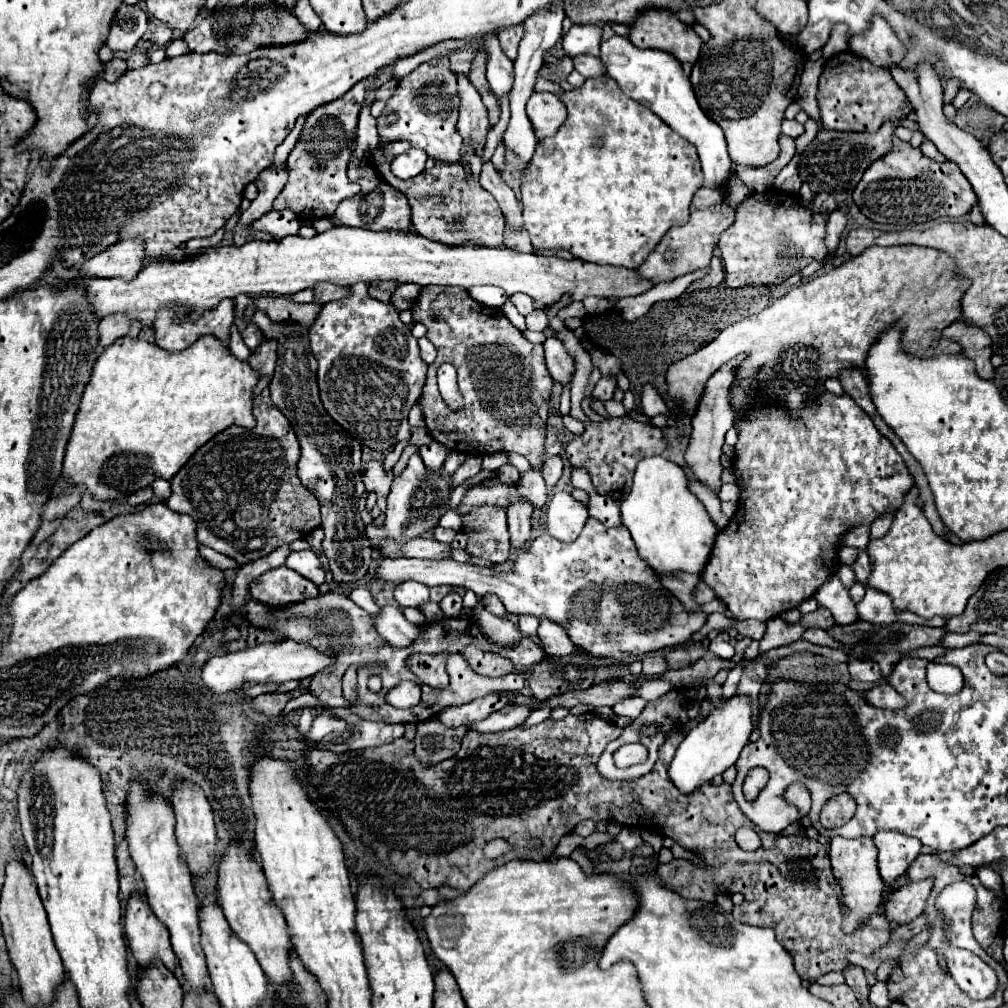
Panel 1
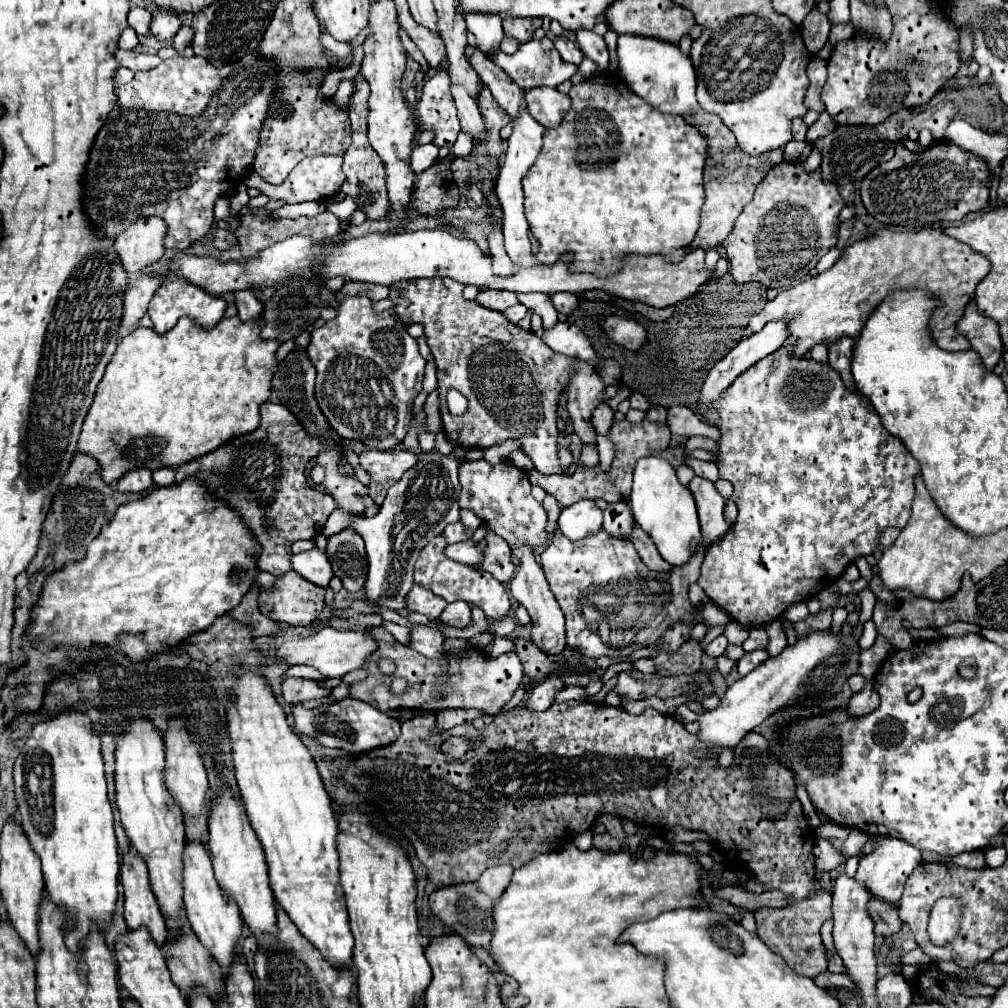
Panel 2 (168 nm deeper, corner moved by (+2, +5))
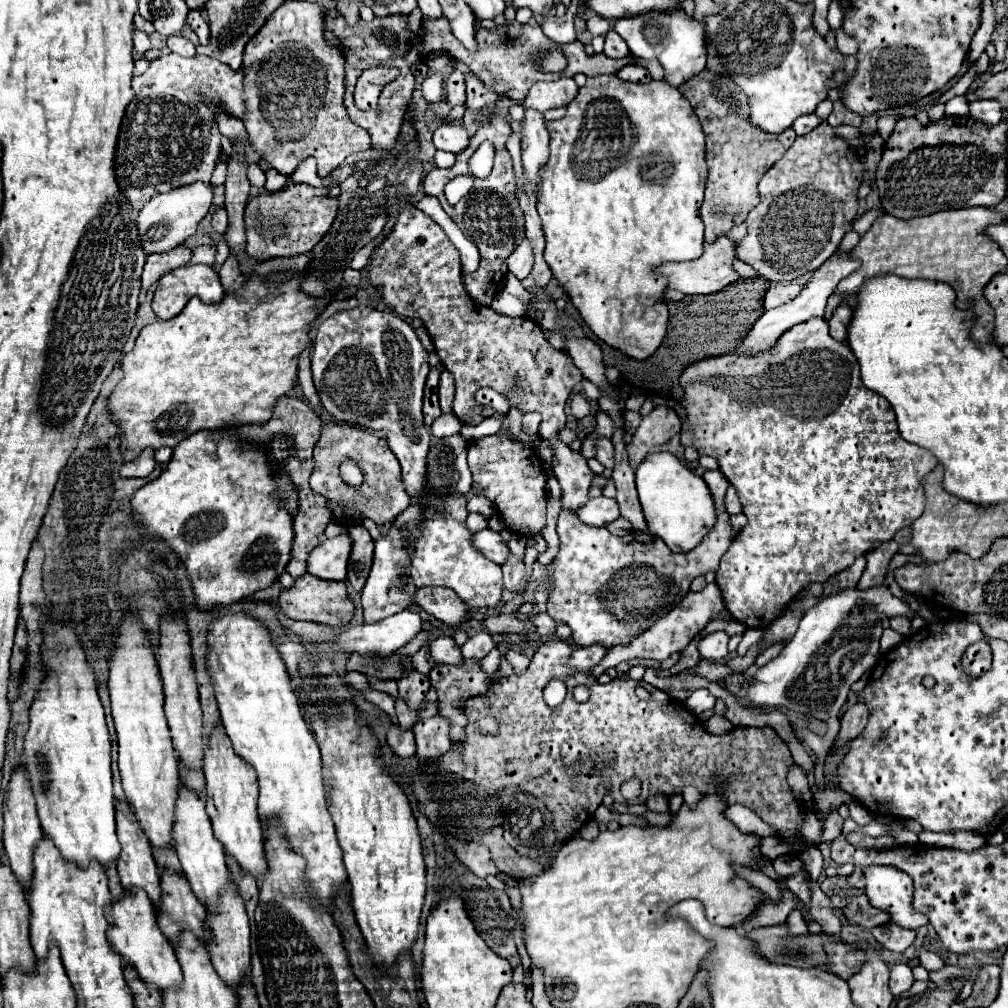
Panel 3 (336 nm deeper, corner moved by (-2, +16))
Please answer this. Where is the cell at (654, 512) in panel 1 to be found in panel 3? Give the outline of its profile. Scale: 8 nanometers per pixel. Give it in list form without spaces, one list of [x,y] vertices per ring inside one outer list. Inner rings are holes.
[[[670,452],[648,456],[636,468],[636,486],[650,534],[662,538],[672,552],[690,552],[716,524],[716,510],[702,476],[688,470]]]

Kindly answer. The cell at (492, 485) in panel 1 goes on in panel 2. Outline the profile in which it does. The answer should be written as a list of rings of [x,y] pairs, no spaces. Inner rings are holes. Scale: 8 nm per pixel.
[[[484,459],[474,461],[474,463],[464,461],[460,465],[458,477],[462,485],[460,501],[458,501],[460,509],[474,511],[482,521],[492,525],[496,535],[506,539],[510,547],[512,543],[518,543],[520,539],[524,539],[526,543],[532,543],[532,547],[544,545],[548,541],[548,533],[546,533],[548,513],[542,507],[542,503],[538,503],[530,495],[530,481],[522,469],[514,467],[510,461],[494,465],[494,467],[486,463]]]

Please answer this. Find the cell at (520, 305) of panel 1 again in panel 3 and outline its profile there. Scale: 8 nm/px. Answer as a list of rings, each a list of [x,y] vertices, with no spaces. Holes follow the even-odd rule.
[[[500,292],[500,296],[496,296],[496,300],[492,302],[492,310],[510,318],[524,316],[524,302],[508,292]]]

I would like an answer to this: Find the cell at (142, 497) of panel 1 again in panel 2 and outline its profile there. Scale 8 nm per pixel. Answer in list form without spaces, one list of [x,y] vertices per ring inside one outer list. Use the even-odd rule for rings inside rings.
[[[140,469],[140,471],[132,471],[124,475],[124,479],[120,479],[116,487],[122,493],[142,493],[142,491],[148,491],[152,485],[154,485],[152,473]]]

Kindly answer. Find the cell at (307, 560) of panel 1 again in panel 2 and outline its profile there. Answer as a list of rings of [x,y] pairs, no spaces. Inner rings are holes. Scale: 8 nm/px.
[[[310,549],[292,555],[292,569],[320,587],[328,587],[328,581],[332,577],[332,567],[328,563],[328,557],[320,549]]]

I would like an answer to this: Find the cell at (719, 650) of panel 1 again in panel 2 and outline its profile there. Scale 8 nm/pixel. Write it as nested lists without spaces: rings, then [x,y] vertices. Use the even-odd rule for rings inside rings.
[[[720,635],[720,637],[716,637],[716,639],[706,647],[706,655],[710,655],[710,657],[718,657],[718,655],[724,653],[726,647],[728,647],[728,639],[726,639],[724,635]]]

